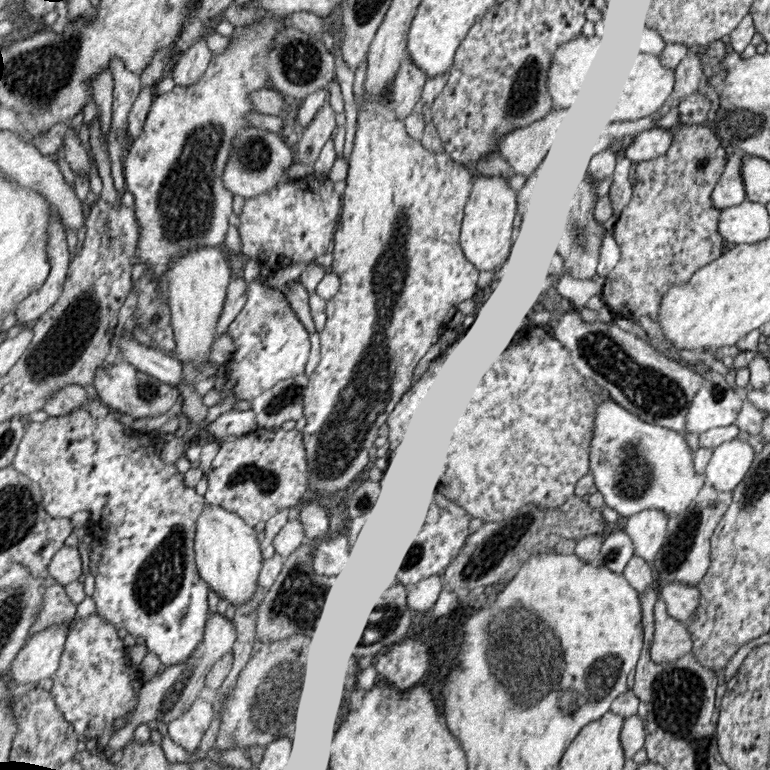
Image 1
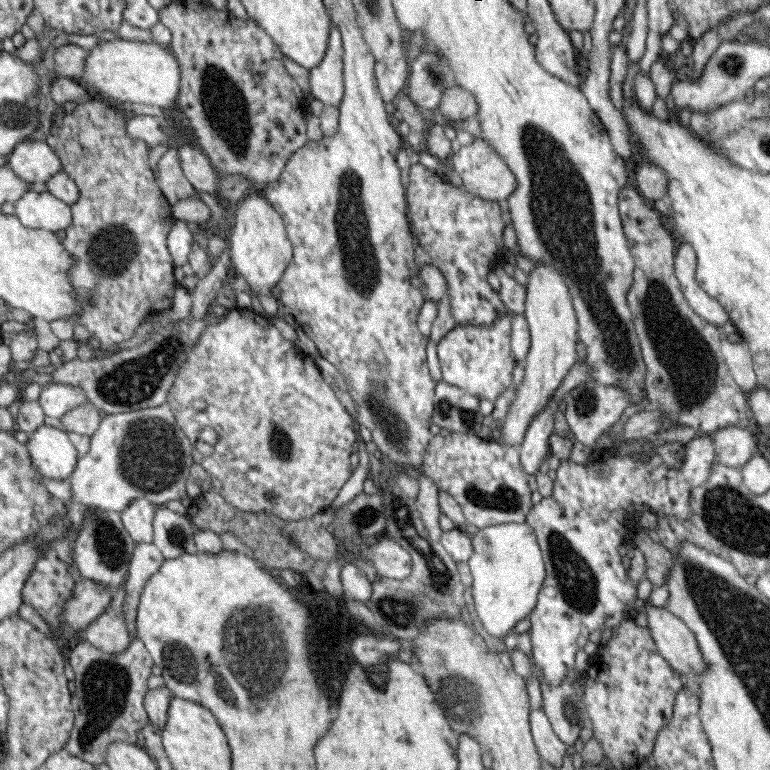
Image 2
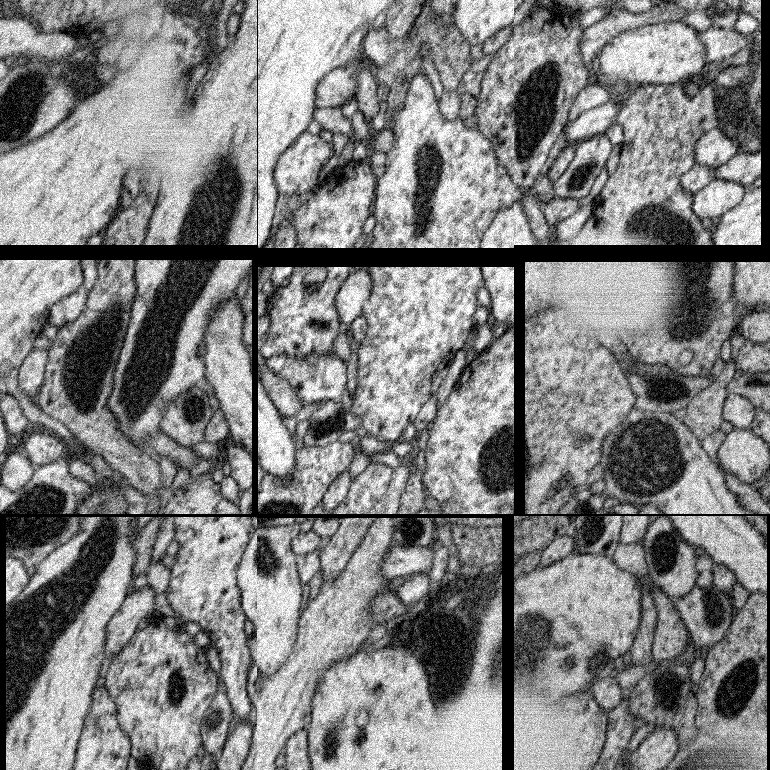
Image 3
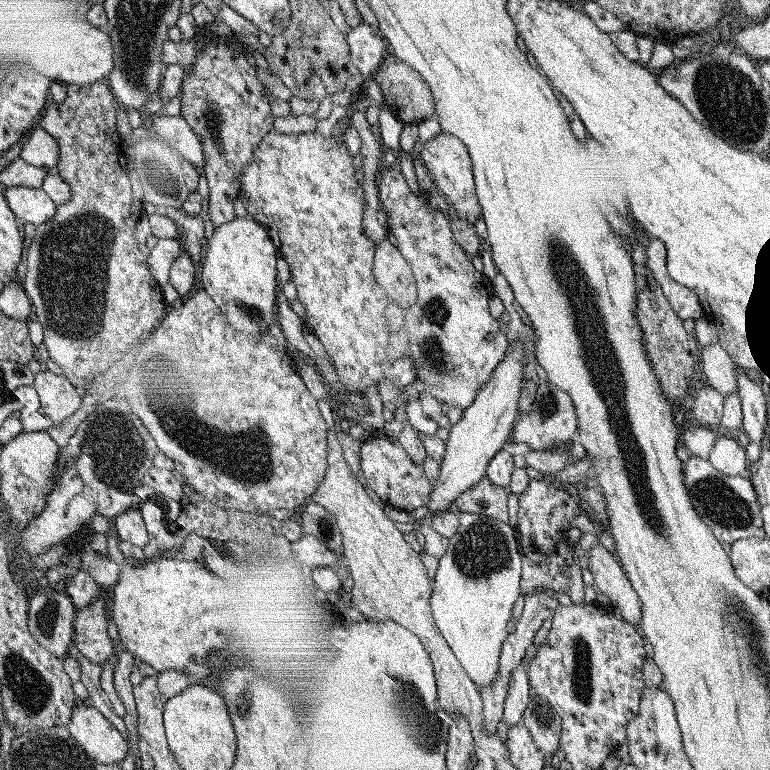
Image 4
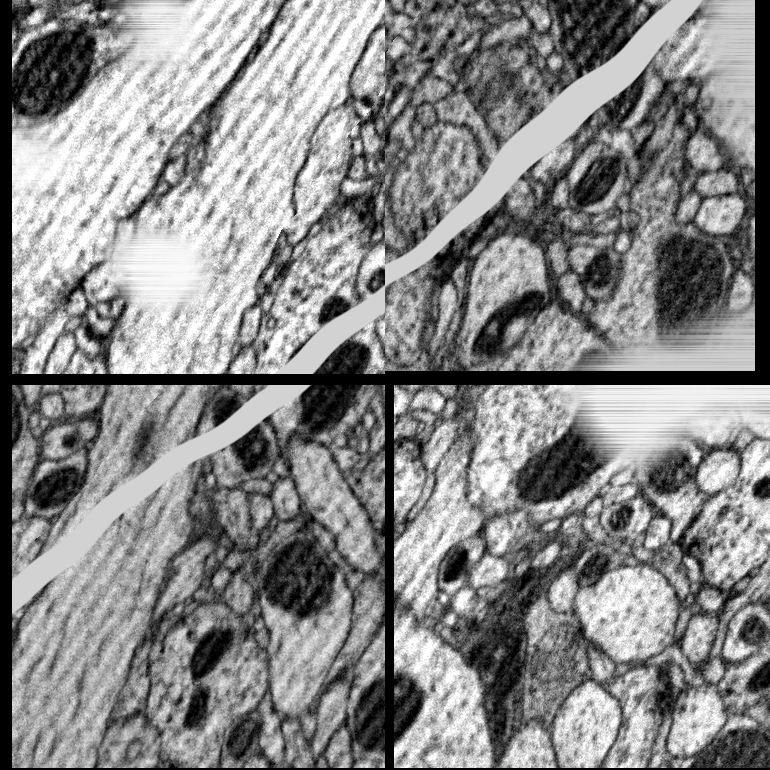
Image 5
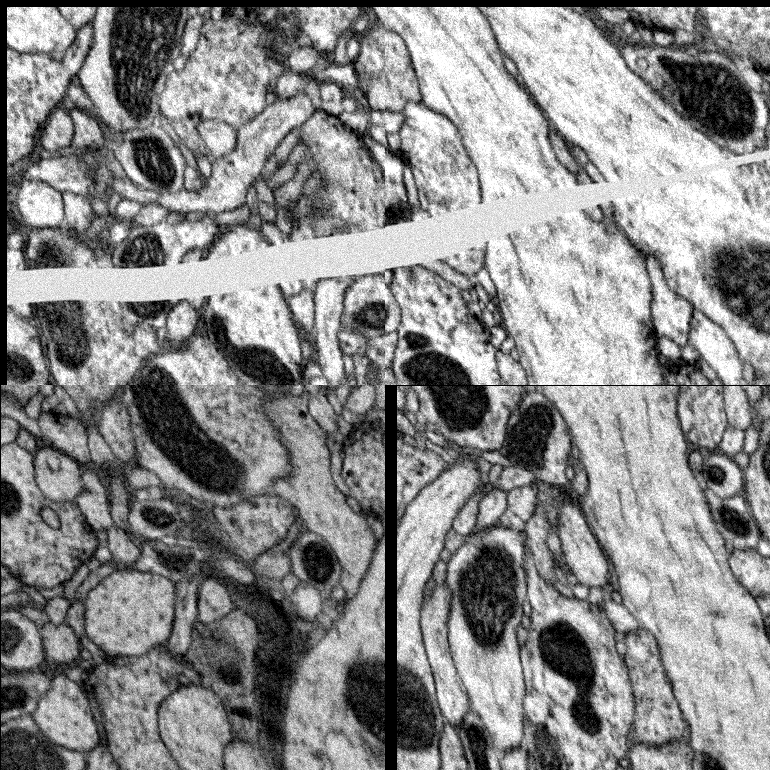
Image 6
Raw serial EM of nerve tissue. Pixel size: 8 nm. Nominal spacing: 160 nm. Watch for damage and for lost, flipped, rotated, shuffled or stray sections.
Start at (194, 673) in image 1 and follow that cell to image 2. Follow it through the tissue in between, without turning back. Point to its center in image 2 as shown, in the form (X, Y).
(565, 704)

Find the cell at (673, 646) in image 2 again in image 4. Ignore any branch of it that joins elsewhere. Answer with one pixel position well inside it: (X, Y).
(609, 577)

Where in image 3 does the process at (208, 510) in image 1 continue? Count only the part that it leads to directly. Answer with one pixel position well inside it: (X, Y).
(262, 594)

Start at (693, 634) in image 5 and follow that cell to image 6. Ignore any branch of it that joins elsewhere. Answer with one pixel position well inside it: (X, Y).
(62, 647)

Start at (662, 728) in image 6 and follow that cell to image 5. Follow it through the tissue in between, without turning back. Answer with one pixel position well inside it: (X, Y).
(130, 700)

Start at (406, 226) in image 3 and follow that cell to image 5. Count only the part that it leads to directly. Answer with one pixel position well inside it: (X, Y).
(431, 191)

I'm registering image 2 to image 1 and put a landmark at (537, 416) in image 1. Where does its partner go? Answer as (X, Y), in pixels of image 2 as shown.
(254, 407)

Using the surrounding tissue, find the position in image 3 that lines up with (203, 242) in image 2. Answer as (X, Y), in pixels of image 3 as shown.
(557, 230)

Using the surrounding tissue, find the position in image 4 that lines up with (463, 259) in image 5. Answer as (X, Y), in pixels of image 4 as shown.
(280, 253)

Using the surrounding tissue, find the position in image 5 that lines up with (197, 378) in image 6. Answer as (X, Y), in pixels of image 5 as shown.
(564, 356)

